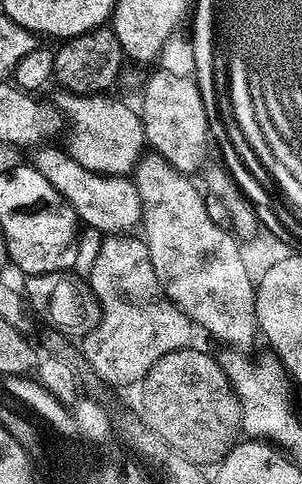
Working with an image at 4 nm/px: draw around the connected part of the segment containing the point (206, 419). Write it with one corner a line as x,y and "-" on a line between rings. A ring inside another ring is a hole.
193,348
171,351
159,358
151,367
151,371
147,371
145,378
139,382
139,390
141,389
139,416
147,428
155,431
155,435
159,435
159,439
163,439
175,451
179,451
179,455
191,459
202,467
213,467
233,450
234,445
238,444
241,405
231,390
222,364
219,361
217,363
203,350

